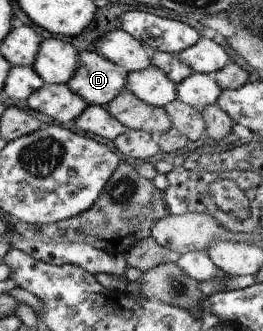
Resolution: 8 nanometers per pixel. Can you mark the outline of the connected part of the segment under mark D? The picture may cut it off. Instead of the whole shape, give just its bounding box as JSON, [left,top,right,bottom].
[66,51,128,107]

